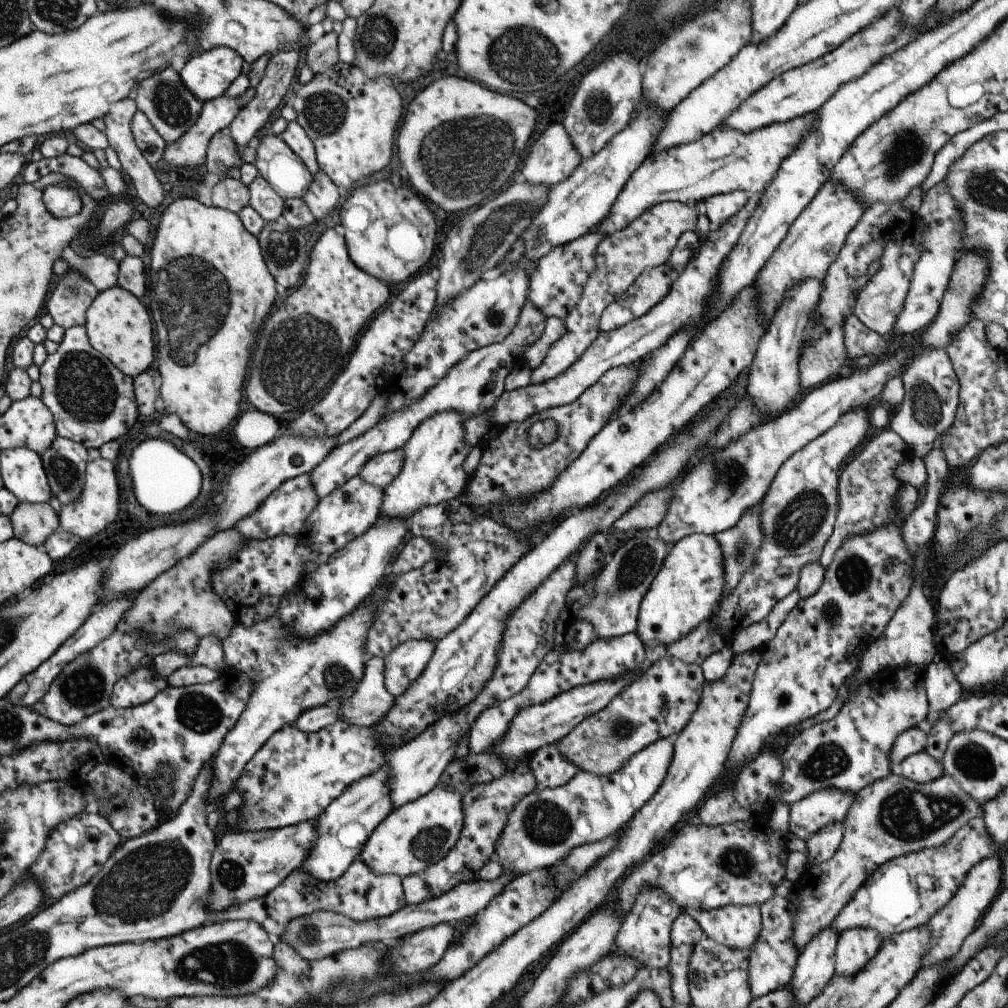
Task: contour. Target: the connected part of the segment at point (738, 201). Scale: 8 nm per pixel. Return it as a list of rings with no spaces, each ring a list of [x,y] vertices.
[[[731,191],[707,197],[701,202],[702,213],[711,227],[718,227],[746,203],[748,196],[743,191]]]

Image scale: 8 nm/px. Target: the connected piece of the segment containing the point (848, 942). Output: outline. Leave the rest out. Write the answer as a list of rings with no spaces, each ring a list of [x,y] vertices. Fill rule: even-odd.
[[[870,928],[841,931],[835,945],[834,974],[854,975],[878,951],[883,937]]]

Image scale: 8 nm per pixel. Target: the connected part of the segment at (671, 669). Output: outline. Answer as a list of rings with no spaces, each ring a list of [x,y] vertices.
[[[665,657],[652,662],[605,708],[588,716],[553,744],[578,770],[595,776],[617,772],[629,757],[657,739],[673,739],[698,707],[705,680],[700,665]]]

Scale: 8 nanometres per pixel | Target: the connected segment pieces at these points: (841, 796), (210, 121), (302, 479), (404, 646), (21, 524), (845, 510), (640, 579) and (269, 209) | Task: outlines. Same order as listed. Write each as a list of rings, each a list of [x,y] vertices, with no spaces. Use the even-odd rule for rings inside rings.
[[[835,787],[813,791],[790,804],[788,832],[795,837],[806,838],[834,820],[843,822],[854,798],[855,794]]]
[[[248,88],[238,97],[220,97],[202,103],[200,114],[196,118],[196,123],[182,134],[174,143],[169,143],[162,152],[162,159],[172,168],[196,168],[201,169],[206,155],[206,144],[211,137],[218,133],[221,128],[227,127],[237,111],[253,96],[254,89]]]
[[[300,474],[284,480],[275,487],[267,498],[252,513],[249,513],[249,516],[233,527],[248,540],[268,539],[281,534],[295,537],[317,503],[318,496],[312,487],[309,474]]]
[[[411,639],[395,645],[382,659],[384,662],[384,689],[392,697],[401,694],[431,658],[435,641]]]
[[[19,503],[10,514],[13,537],[41,548],[44,540],[59,528],[57,514],[49,503]]]
[[[893,431],[881,432],[865,445],[855,455],[855,458],[843,468],[838,477],[838,509],[832,533],[823,545],[818,563],[825,568],[833,558],[835,549],[838,549],[845,539],[851,535],[863,535],[873,531],[885,523],[897,523],[897,500],[894,494],[898,491],[900,482],[893,477],[893,470],[902,461],[911,456],[912,452]]]
[[[652,532],[649,535],[631,537],[609,556],[596,576],[594,594],[580,609],[580,617],[594,628],[597,639],[613,639],[634,632],[641,599],[660,569],[668,553],[668,546]]]
[[[257,175],[247,186],[248,205],[264,220],[265,223],[277,220],[282,214],[284,200],[275,194],[268,182]]]

